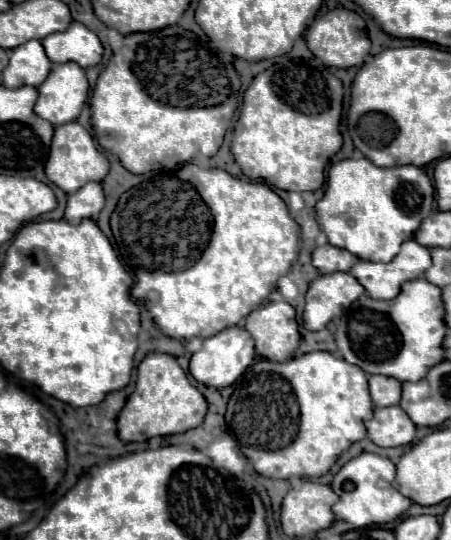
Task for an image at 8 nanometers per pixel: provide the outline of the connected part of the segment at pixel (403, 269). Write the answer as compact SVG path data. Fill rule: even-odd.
M405 241L399 255L389 263L359 261L349 273L365 287L373 299L393 299L401 285L411 279L423 277L431 265L431 251L417 241Z

